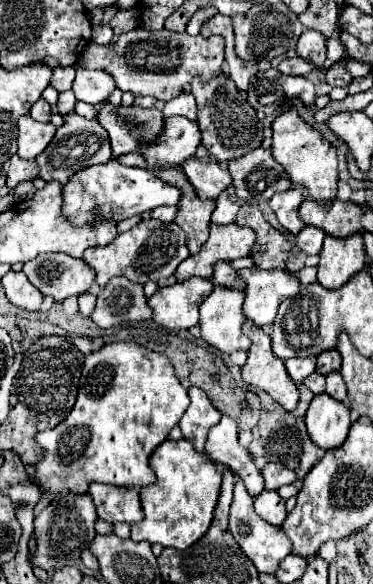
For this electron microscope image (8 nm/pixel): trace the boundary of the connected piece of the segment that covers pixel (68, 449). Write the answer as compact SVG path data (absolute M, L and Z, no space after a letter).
M134 341L108 343L86 357L78 399L72 413L68 413L68 417L58 423L56 429L48 429L36 435L36 441L40 441L40 447L44 449L44 459L34 465L34 481L50 495L58 495L66 489L72 493L86 493L92 481L118 487L128 485L136 489L150 485L156 481L156 477L148 465L148 457L168 437L170 429L182 419L188 405L190 397L174 375L174 367L168 357L150 351Z

